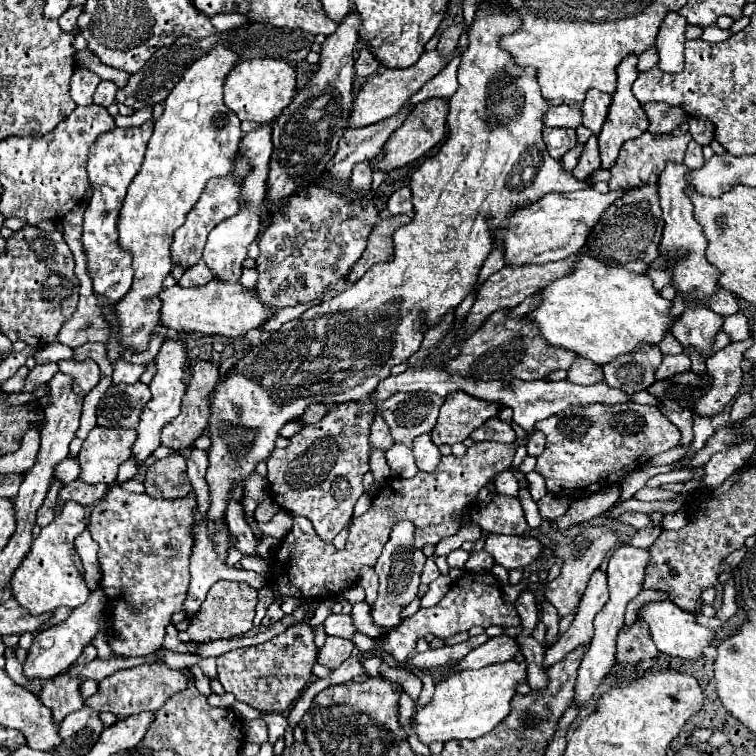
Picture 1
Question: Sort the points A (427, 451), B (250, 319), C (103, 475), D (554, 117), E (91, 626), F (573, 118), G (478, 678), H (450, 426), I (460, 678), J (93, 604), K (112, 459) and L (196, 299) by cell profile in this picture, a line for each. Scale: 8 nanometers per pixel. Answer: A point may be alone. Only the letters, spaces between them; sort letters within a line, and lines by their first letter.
A
B L
C K
D F
E J
G I
H

